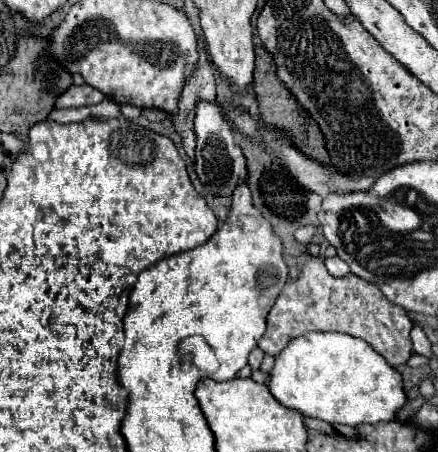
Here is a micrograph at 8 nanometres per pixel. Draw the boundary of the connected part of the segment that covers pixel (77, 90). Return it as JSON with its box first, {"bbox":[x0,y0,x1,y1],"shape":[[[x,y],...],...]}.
{"bbox":[55,86,105,108],"shape":[[[69,86],[59,98],[57,98],[57,106],[55,108],[71,108],[71,106],[89,106],[89,104],[99,104],[101,100],[105,100],[105,96],[89,86]]]}

